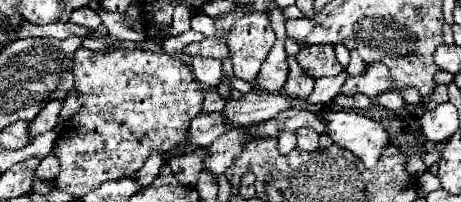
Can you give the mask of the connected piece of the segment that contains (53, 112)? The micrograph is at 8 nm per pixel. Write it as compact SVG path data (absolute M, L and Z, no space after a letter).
M55 99L55 101L49 101L43 109L41 109L41 115L37 115L37 119L33 119L33 123L29 123L29 137L37 137L37 135L43 135L45 131L53 129L57 125L57 119L59 119L59 111L63 107L63 101Z

